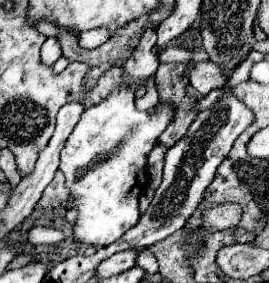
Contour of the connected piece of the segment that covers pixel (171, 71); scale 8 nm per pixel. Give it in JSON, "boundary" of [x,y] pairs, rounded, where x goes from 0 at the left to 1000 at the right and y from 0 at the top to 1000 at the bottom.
{"boundary":[[[613,223],[576,258],[599,364],[636,371],[651,385],[643,428],[591,477],[591,505],[606,505],[613,519],[651,512],[658,491],[688,477],[695,449],[710,442],[710,428],[725,413],[717,371],[732,364],[732,350],[717,350],[688,329],[688,307],[703,286],[680,272],[680,258],[688,258],[688,223]]]}

